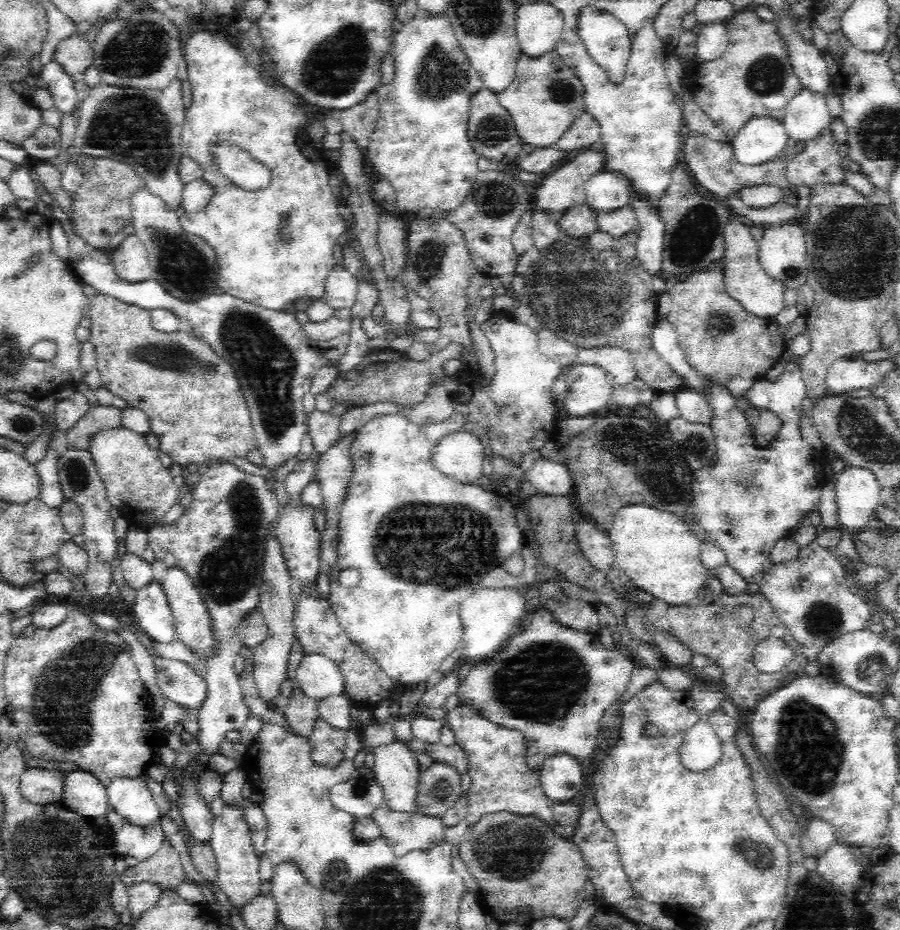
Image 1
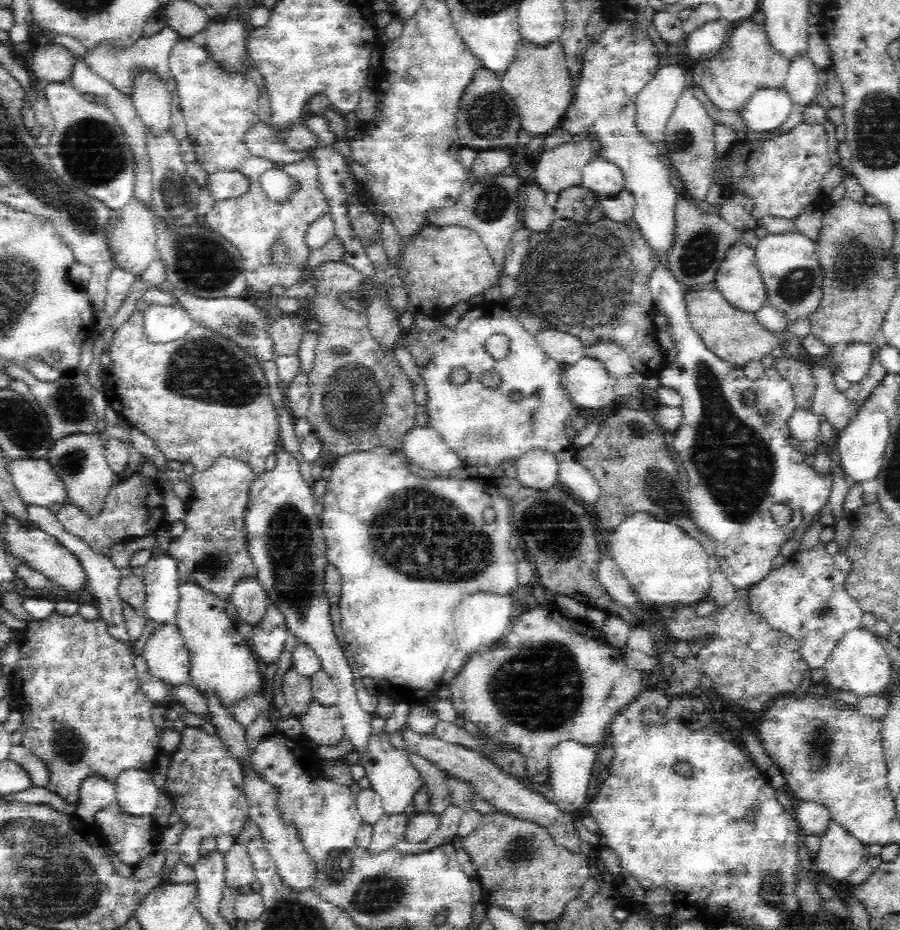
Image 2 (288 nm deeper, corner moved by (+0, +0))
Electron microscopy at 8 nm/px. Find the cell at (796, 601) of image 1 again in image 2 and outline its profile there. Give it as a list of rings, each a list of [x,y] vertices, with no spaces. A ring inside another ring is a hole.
[[[826,544],[808,552],[798,552],[790,562],[772,570],[762,582],[758,582],[750,590],[750,610],[764,614],[770,628],[792,636],[800,644],[800,654],[808,668],[804,684],[812,682],[812,670],[824,668],[836,642],[848,632],[862,628],[864,618],[864,608],[852,600],[848,578],[834,568],[834,558],[826,554]]]

